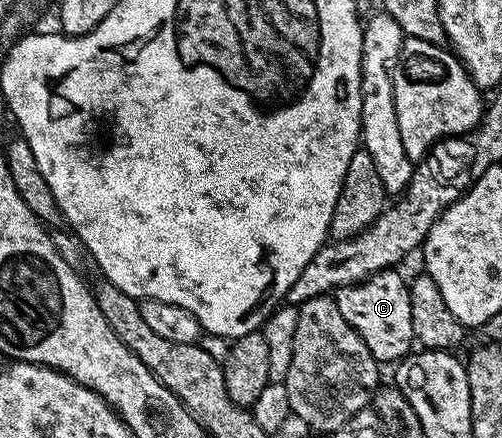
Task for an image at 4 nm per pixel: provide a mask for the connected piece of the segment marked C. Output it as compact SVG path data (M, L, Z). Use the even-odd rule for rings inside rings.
M399 270L378 272L359 284L335 289L333 295L337 310L341 310L345 322L349 322L349 326L361 334L375 360L398 362L412 351L416 339L413 334L413 318L409 314L409 284L406 279L403 281Z

